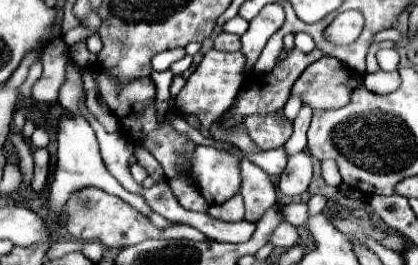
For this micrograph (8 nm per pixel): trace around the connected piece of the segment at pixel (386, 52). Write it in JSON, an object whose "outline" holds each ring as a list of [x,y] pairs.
{"outline":[[[380,49],[376,53],[376,59],[378,59],[378,65],[380,65],[382,71],[398,69],[398,53],[396,53],[396,49]]]}

